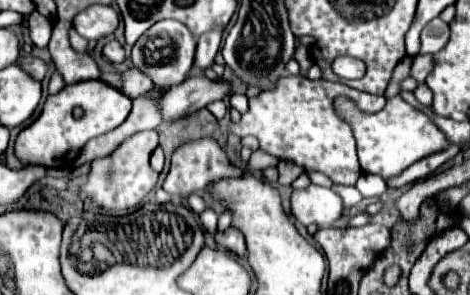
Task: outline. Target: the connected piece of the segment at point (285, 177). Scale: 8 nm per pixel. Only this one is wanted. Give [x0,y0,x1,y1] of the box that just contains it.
[278,162,302,186]

